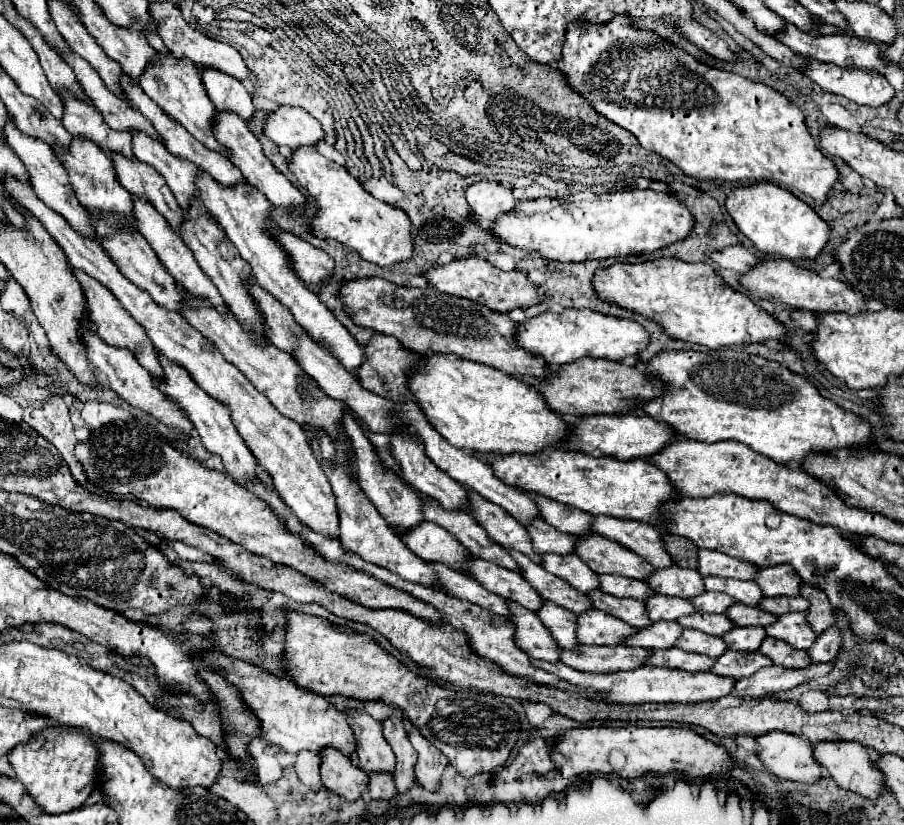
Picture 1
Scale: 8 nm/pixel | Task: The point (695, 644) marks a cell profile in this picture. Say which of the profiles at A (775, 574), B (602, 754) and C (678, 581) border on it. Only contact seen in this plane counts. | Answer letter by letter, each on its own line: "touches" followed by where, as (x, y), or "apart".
A: apart
B: apart
C: apart

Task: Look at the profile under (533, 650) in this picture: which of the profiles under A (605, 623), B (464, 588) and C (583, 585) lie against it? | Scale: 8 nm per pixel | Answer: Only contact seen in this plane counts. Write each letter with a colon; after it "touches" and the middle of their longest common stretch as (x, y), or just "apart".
A: apart
B: touches (509, 609)
C: apart

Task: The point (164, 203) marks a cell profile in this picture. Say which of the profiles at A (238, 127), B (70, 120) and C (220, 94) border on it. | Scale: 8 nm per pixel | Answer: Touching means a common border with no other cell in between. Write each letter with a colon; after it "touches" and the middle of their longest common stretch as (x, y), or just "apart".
A: apart
B: touches (121, 155)
C: apart

